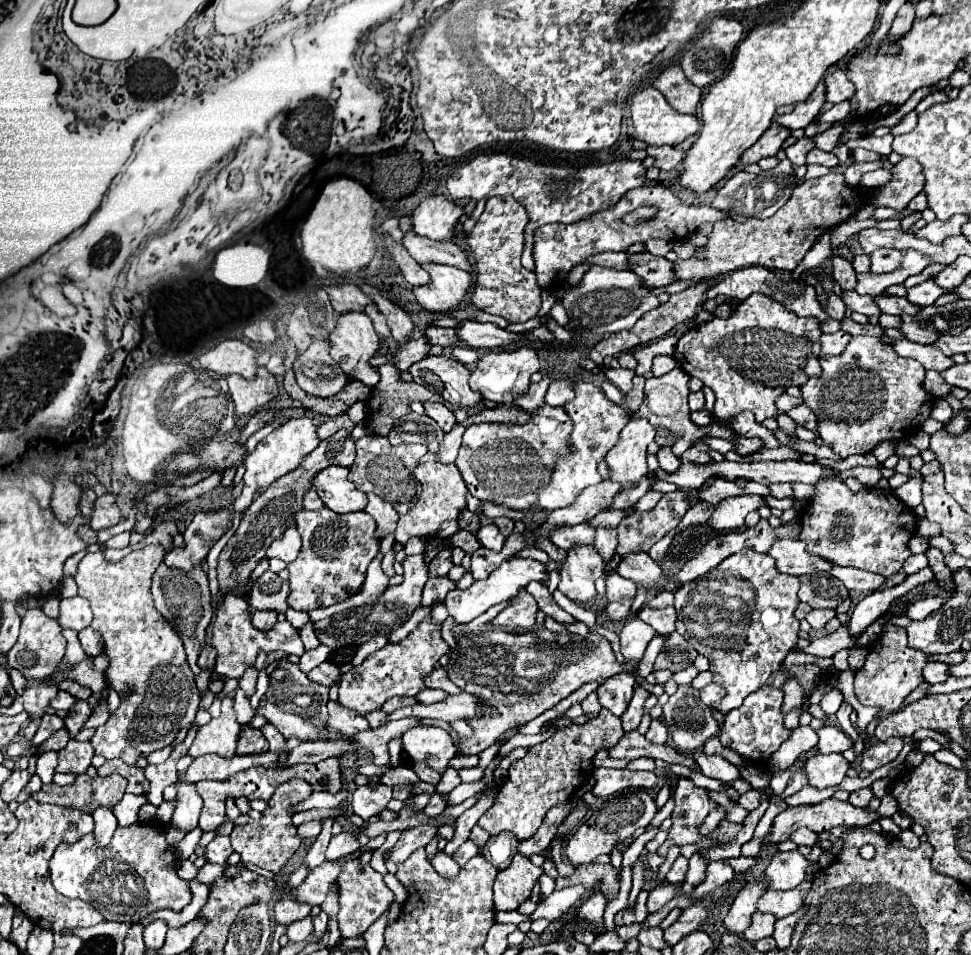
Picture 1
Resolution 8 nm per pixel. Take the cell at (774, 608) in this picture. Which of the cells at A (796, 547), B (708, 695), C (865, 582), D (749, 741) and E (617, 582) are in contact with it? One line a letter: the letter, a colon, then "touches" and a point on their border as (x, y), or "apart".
A: touches (777, 570)
B: touches (721, 689)
C: apart
D: touches (744, 699)
E: apart

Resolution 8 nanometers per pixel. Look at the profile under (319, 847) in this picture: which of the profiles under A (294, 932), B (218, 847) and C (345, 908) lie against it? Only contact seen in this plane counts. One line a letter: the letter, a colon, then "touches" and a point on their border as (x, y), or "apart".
A: apart
B: apart
C: apart

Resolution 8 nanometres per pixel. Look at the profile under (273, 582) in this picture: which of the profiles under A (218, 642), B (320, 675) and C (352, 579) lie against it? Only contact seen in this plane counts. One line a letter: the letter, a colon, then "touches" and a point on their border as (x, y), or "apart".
A: touches (247, 603)
B: apart
C: touches (288, 594)

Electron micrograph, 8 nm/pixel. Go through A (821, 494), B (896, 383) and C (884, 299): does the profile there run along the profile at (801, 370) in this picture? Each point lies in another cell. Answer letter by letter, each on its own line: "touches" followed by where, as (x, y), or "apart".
A: apart
B: touches (814, 375)
C: apart

